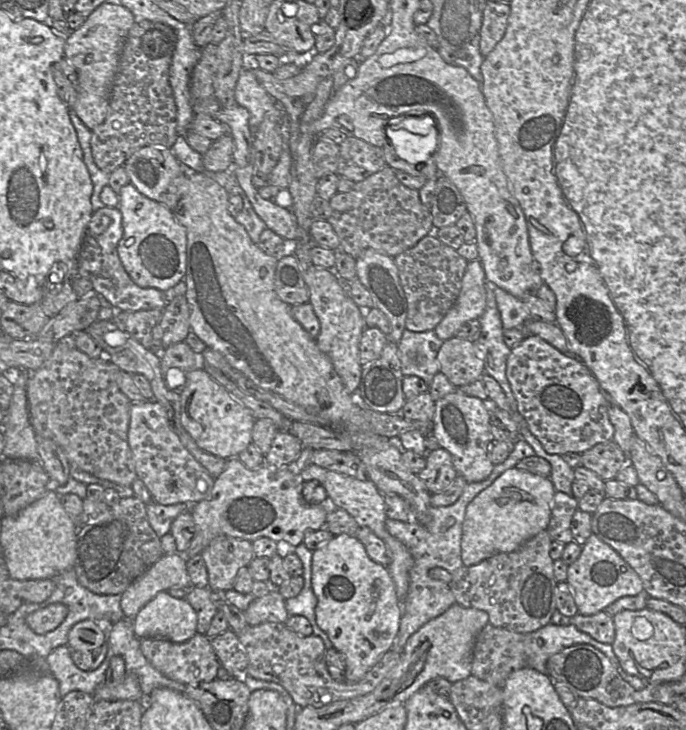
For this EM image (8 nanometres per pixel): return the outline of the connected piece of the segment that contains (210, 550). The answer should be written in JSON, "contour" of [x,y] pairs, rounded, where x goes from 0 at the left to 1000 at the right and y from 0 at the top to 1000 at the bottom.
{"contour":[[[329,733],[312,737],[292,759],[303,782],[303,804],[312,812],[340,807],[348,779],[372,763],[366,741]]]}

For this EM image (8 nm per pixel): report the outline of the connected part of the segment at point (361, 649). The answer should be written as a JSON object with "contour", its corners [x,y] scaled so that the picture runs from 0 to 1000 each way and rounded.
{"contour":[[[507,732],[488,733],[472,748],[456,755],[453,790],[456,810],[462,818],[461,852],[477,868],[485,888],[503,899],[503,933],[519,936],[563,893],[571,890],[574,875],[580,868],[587,830],[579,819],[573,793],[560,775],[536,762],[531,747],[520,736]]]}

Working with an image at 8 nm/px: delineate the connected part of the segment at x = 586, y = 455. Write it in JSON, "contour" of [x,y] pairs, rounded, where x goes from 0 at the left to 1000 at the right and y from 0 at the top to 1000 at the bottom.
{"contour":[[[894,603],[869,608],[847,622],[847,637],[880,659],[895,656],[914,633],[915,627]]]}

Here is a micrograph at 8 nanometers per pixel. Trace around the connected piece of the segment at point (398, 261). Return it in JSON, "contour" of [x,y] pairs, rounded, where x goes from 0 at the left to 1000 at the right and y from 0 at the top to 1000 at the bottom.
{"contour":[[[631,319],[615,326],[601,340],[574,352],[574,358],[593,411],[592,451],[602,455],[633,452],[669,404],[682,358],[663,341],[646,334]]]}

